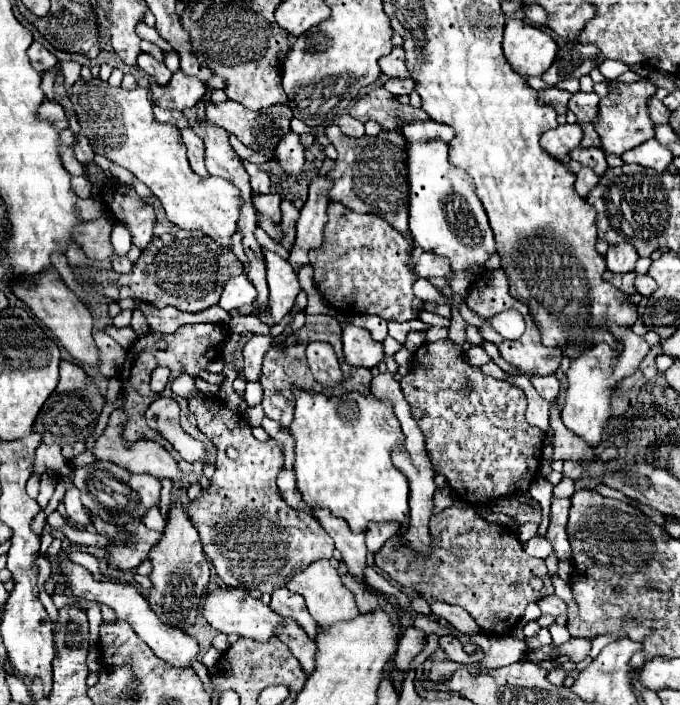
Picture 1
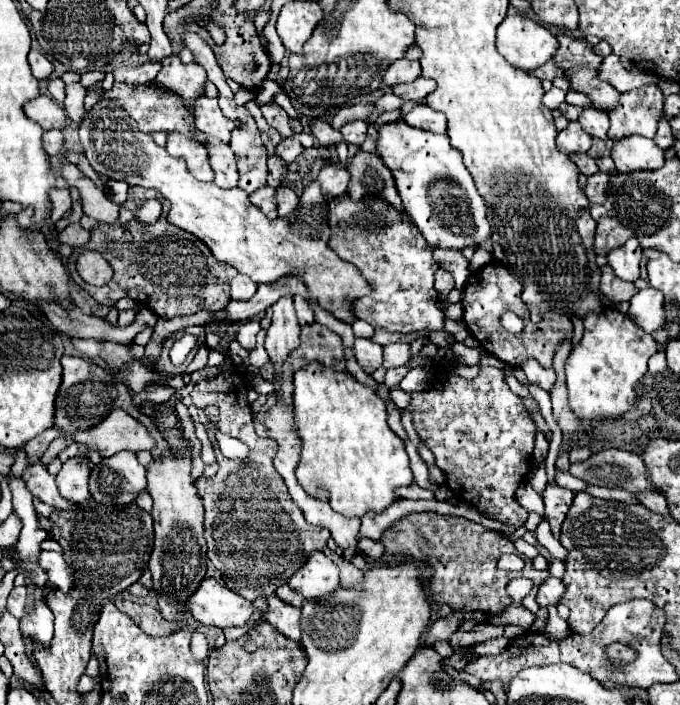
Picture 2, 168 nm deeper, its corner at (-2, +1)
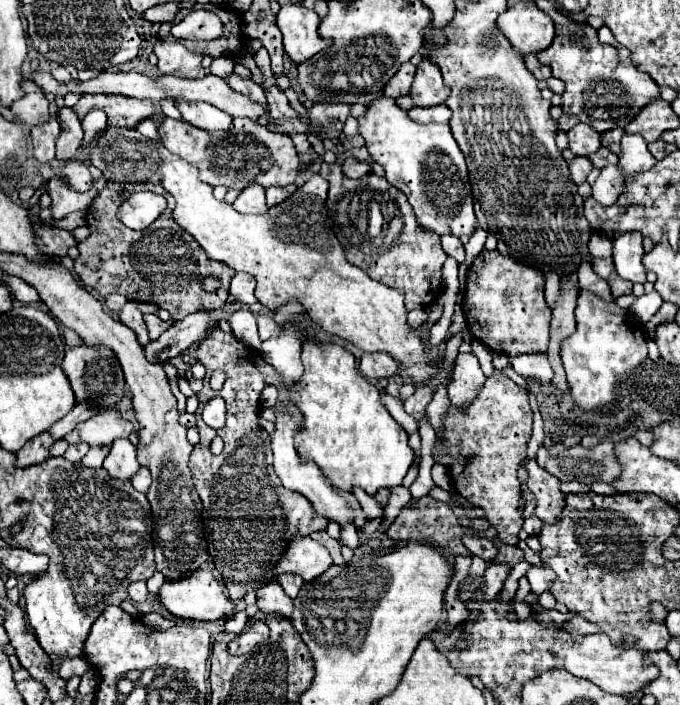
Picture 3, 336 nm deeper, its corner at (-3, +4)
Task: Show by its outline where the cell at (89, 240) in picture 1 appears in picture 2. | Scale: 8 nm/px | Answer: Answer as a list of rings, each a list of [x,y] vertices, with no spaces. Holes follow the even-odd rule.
[[[69,223],[63,231],[57,233],[59,243],[71,245],[71,247],[85,247],[89,241],[89,231],[85,231],[79,223]]]

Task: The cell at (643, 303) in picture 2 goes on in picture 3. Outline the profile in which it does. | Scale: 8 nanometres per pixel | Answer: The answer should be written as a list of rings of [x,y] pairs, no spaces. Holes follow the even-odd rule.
[[[654,290],[650,294],[642,294],[640,298],[634,300],[634,304],[630,306],[630,314],[634,314],[642,324],[646,324],[662,306],[662,296]]]

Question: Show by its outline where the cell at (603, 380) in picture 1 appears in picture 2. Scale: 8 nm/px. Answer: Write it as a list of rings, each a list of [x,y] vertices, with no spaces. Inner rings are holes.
[[[617,309],[587,313],[581,341],[571,349],[565,365],[569,405],[579,419],[619,417],[635,403],[635,385],[647,373],[647,361],[657,353],[655,339]]]

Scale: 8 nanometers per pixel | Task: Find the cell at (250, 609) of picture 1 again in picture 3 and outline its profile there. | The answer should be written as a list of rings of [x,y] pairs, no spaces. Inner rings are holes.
[[[198,570],[178,582],[164,582],[164,586],[158,592],[158,598],[162,600],[162,604],[170,614],[186,620],[212,622],[234,614],[234,602],[226,596],[226,592],[222,590],[222,584],[212,576],[212,572],[206,572],[206,570]]]

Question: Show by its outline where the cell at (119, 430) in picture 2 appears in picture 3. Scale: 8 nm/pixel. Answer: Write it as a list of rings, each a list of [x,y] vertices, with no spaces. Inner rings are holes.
[[[110,408],[78,424],[70,434],[66,434],[64,440],[68,444],[86,442],[88,446],[112,446],[116,438],[128,438],[132,432],[134,432],[132,422],[124,420],[120,410]]]

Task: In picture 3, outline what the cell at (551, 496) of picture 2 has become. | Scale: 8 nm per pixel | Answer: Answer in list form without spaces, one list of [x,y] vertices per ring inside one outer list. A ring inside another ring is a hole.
[[[530,460],[526,464],[528,468],[528,488],[534,492],[538,504],[536,504],[536,516],[542,518],[546,524],[554,524],[566,506],[566,494],[560,490],[560,480],[542,470],[536,460]]]

